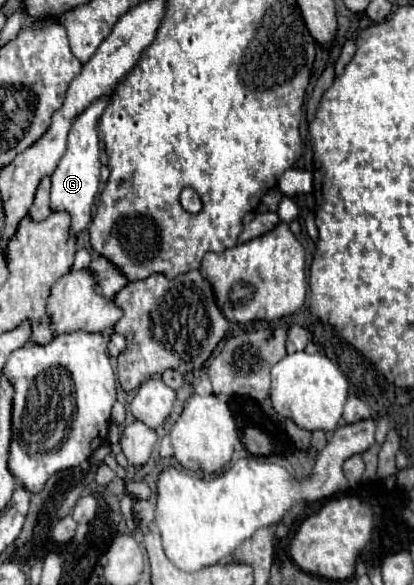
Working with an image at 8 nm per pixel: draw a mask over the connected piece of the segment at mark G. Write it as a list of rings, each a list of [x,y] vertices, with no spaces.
[[[98,99],[84,113],[80,113],[74,119],[70,135],[68,135],[68,149],[66,149],[64,157],[60,159],[56,171],[52,173],[50,209],[52,211],[68,211],[70,213],[70,217],[72,217],[72,221],[70,221],[70,233],[74,237],[80,235],[86,229],[86,225],[90,223],[90,219],[92,219],[92,205],[94,205],[94,199],[96,199],[96,193],[98,193],[98,185],[100,185],[100,139],[98,139],[98,123],[100,123],[100,115],[102,115],[106,103],[108,103],[108,99]]]

